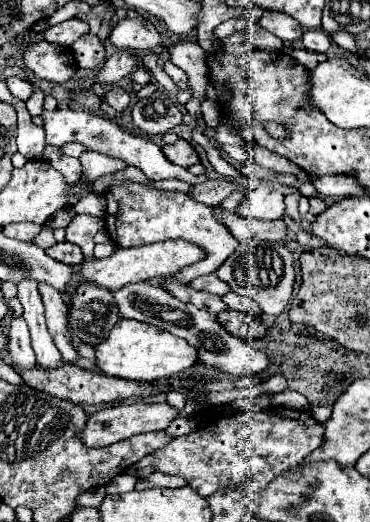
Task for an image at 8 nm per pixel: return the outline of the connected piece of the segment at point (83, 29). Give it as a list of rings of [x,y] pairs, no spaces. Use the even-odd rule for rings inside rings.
[[[71,18],[71,20],[65,20],[57,26],[51,26],[45,32],[45,40],[53,42],[53,44],[59,44],[59,46],[71,46],[77,38],[81,38],[87,32],[89,32],[87,22],[83,22],[79,18]]]

